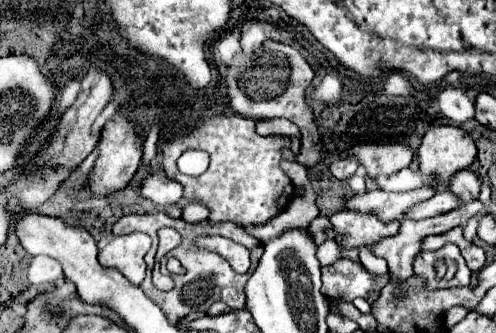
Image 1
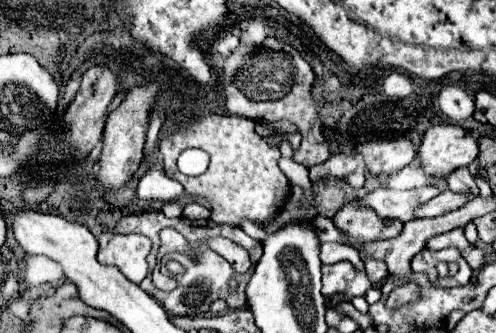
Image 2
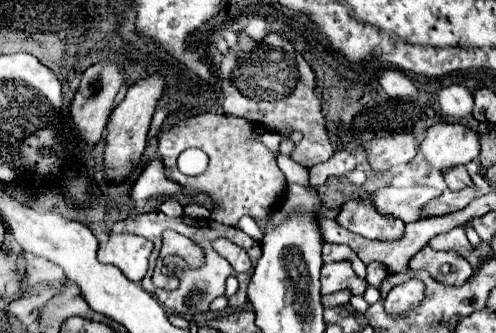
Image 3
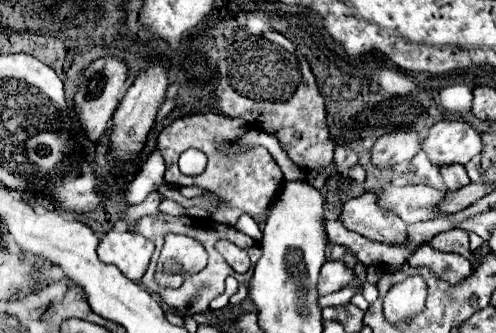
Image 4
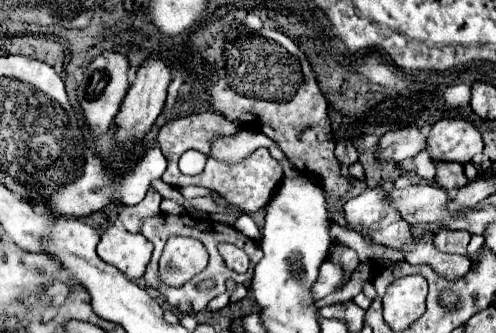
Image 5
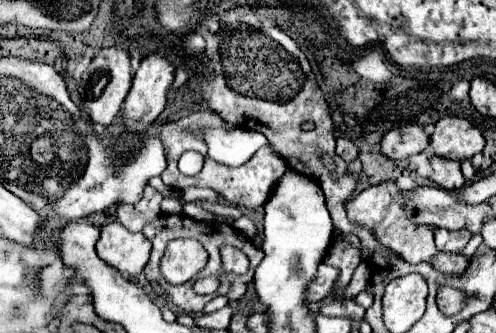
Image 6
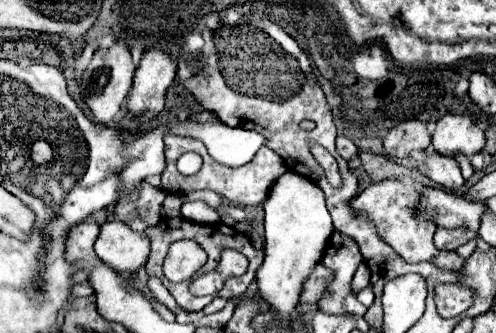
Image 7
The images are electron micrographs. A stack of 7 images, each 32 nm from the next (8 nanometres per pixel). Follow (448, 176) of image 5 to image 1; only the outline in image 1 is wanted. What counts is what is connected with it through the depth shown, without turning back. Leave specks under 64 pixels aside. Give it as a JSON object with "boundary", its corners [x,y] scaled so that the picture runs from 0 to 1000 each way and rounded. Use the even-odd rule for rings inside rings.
{"boundary":[[[940,511],[940,517],[923,517],[923,529],[915,529],[907,541],[907,571],[915,589],[923,589],[931,601],[931,619],[960,601],[968,583],[968,541],[956,529],[956,517]]]}

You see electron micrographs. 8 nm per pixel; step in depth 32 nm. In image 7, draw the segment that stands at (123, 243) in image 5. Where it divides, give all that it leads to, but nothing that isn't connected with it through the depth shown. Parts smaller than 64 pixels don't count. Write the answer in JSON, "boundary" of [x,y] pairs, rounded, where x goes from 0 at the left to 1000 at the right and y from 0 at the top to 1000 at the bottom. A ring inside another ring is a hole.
{"boundary":[[[214,667],[190,733],[206,787],[242,823],[274,823],[298,781],[302,721],[286,697],[262,691],[250,667]]]}

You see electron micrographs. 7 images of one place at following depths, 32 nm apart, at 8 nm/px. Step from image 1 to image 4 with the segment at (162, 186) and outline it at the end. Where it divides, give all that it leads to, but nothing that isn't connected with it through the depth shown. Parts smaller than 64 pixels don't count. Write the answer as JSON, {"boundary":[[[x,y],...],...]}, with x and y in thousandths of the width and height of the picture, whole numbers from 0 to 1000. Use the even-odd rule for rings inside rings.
{"boundary":[[[310,456],[286,498],[282,498],[282,517],[266,535],[266,547],[254,559],[254,601],[262,613],[282,613],[298,583],[306,577],[319,577],[323,559],[335,559],[335,565],[359,565],[359,559],[347,559],[331,541],[331,474]]]}

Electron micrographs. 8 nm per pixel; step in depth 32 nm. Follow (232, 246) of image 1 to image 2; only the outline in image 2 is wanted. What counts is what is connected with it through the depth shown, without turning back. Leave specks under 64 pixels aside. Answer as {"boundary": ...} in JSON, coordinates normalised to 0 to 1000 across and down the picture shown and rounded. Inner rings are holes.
{"boundary":[[[423,715],[423,721],[415,721],[415,733],[423,739],[423,751],[431,751],[448,775],[456,775],[476,817],[500,817],[504,811],[504,775],[500,775],[496,745],[472,733],[460,715]]]}

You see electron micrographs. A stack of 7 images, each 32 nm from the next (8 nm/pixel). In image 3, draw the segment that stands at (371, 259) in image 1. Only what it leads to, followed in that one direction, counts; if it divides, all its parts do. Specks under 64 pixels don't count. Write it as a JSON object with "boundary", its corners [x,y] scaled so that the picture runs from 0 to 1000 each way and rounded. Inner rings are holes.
{"boundary":[[[752,787],[738,799],[738,841],[740,847],[758,862],[764,865],[770,841],[776,835],[776,829],[782,823],[780,805],[770,790]]]}

